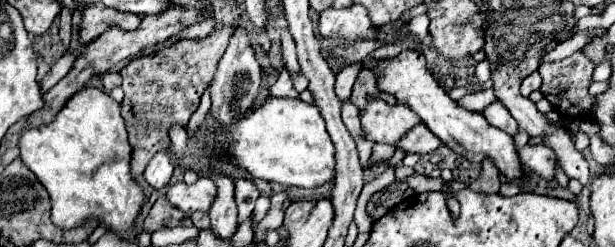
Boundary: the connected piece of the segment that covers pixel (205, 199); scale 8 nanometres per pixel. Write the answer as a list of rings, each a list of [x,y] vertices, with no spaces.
[[[198,178],[194,184],[176,182],[166,192],[166,198],[184,214],[192,214],[196,210],[208,210],[210,202],[214,200],[214,194],[216,194],[214,182],[208,178]]]

